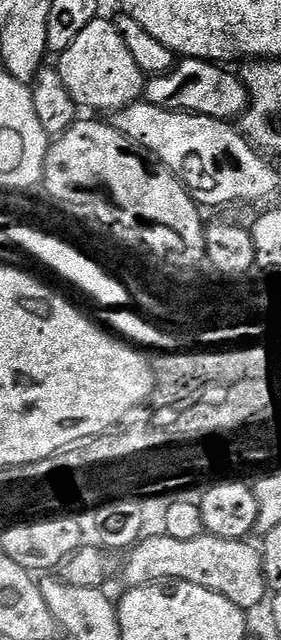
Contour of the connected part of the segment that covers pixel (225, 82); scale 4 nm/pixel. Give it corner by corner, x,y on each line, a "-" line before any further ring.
183,58
167,75
151,76
145,82
143,96
145,102
169,111
188,111
225,121
241,116
248,105
248,91
243,80
226,70
226,67
203,59

